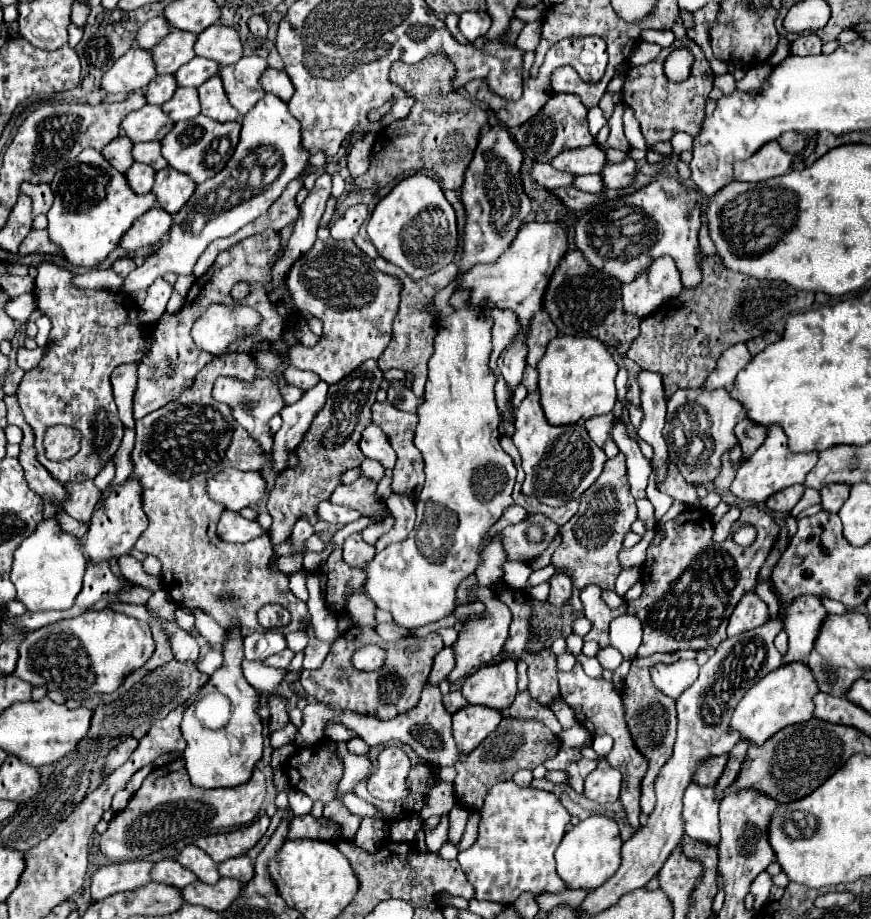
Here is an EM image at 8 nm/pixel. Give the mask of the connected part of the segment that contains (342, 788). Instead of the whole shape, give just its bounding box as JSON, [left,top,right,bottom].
[338,742,370,796]

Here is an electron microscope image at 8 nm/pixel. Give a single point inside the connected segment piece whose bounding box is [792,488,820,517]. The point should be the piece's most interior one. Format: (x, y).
(810, 497)

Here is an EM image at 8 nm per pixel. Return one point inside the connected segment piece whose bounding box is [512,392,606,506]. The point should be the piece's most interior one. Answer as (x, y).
(560, 462)

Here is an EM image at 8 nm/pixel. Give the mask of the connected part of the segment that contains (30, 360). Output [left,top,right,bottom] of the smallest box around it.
[18,346,44,370]

